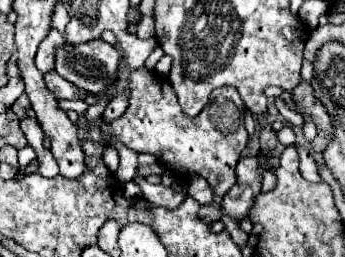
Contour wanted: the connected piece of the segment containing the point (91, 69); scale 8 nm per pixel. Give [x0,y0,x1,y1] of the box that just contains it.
[55,40,121,94]

